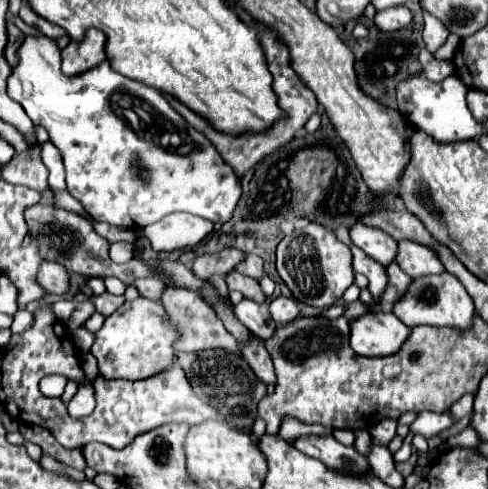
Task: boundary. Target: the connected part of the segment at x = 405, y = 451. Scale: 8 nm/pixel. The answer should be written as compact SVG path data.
M409 432L407 438L404 439L402 447L393 454L393 459L395 462L404 462L410 458L412 455L411 441L413 440L415 434Z

